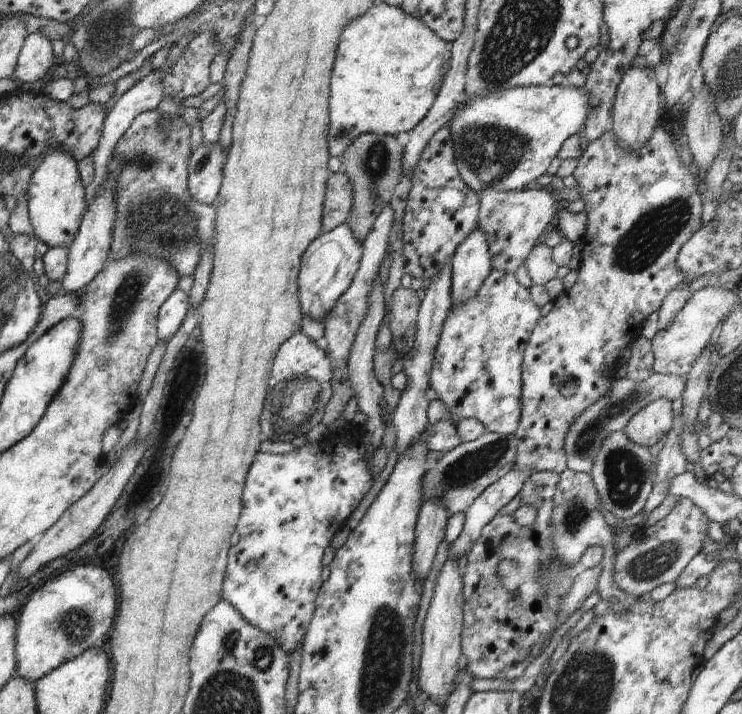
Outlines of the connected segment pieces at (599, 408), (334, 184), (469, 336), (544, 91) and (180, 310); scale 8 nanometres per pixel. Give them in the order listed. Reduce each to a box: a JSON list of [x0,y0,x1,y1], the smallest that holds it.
[[564,373,687,474],[322,173,353,233],[430,269,540,435],[448,83,589,195],[157,288,190,344]]

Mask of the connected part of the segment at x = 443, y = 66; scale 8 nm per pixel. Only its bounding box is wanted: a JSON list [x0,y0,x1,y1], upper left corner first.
[328,3,453,156]

